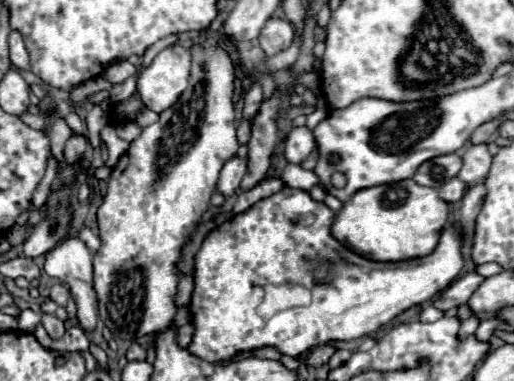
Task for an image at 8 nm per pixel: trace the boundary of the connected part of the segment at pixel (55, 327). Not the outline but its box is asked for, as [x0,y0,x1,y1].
[41,315,65,339]

